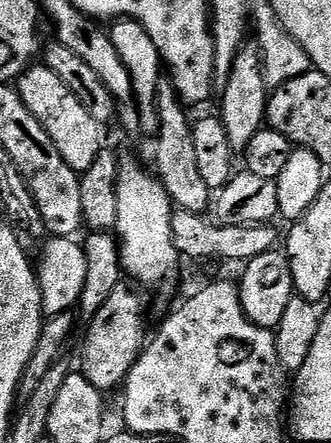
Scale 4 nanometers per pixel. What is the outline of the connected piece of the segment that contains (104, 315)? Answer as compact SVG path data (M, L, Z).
M121 283L114 287L110 299L103 303L98 313L87 322L88 334L85 335L84 346L80 349L79 372L101 391L119 390L128 380L136 360L146 348L144 301L135 293L137 290L131 284L127 284Z

